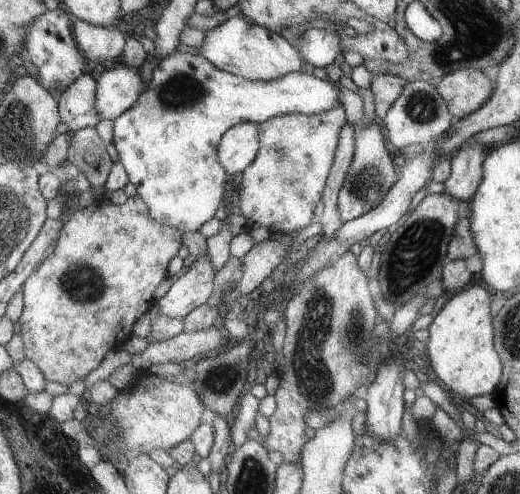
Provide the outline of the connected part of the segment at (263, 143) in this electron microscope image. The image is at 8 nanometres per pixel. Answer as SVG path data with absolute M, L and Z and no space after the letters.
M342 102L326 110L324 114L280 114L260 124L260 154L256 162L252 162L252 166L248 166L248 170L244 170L244 174L240 176L240 190L236 194L238 210L248 220L248 226L252 226L252 230L266 228L270 234L276 232L290 234L314 224L312 222L314 210L316 204L322 202L326 178L330 178L332 174L338 138L346 124L348 124L348 108L344 108Z

